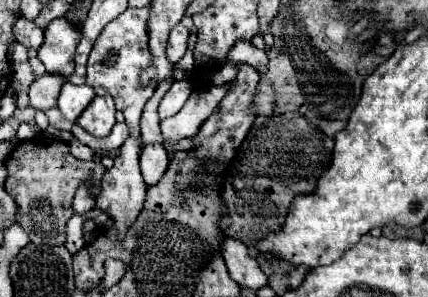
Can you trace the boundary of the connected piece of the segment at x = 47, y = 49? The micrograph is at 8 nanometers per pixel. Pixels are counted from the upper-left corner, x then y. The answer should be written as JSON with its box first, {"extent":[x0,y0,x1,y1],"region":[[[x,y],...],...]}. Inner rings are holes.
{"extent":[39,19,79,79],"region":[[[53,19],[45,29],[45,41],[39,49],[39,59],[47,73],[69,79],[73,75],[73,55],[77,47],[79,29],[65,19]]]}

